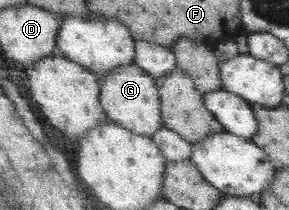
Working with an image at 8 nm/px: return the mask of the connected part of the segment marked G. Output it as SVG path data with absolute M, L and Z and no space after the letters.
M137 64L122 65L113 68L107 75L100 78L101 105L107 117L123 127L129 128L146 136L151 136L165 126L162 118L162 97L156 84L156 79L151 77Z

